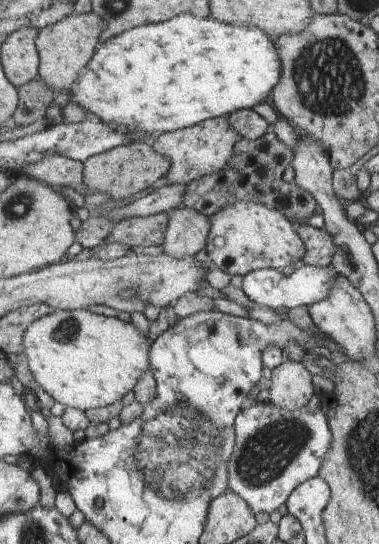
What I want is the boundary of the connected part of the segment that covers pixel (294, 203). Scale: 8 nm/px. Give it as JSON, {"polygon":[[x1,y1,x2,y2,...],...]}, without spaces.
{"polygon":[[272,129,258,140,240,138,235,146,235,154,232,155,224,170,193,180,188,184,189,190,182,206,198,206,199,209,209,211,213,215,226,208,227,205,246,199,280,210,298,228,300,225,293,220,300,220,300,218,307,220,312,212,319,212,319,204,311,192,299,187,296,182,284,182,282,174,288,166,291,166,291,160,294,159,294,150]]}

